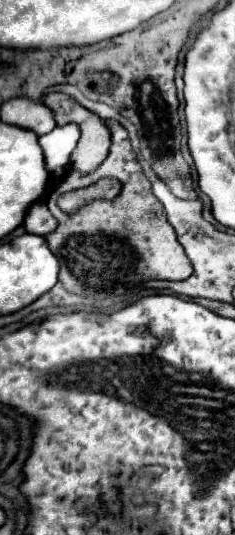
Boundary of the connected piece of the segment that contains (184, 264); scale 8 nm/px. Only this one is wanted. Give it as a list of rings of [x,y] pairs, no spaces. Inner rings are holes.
[[[106,120],[112,132],[112,148],[108,158],[92,174],[72,172],[68,174],[50,194],[46,206],[56,216],[58,230],[46,236],[50,250],[60,262],[60,282],[76,294],[104,298],[106,292],[122,294],[126,288],[136,286],[146,280],[186,280],[192,274],[192,262],[188,260],[184,248],[176,240],[174,228],[164,216],[164,206],[152,194],[152,184],[144,176],[142,166],[130,146],[128,132],[116,120]],[[110,176],[122,182],[122,194],[128,198],[128,224],[126,228],[108,228],[108,200],[92,200],[80,206],[76,212],[66,214],[58,208],[56,198],[68,190],[90,186],[96,180]],[[142,208],[142,210],[140,210]],[[110,236],[110,238],[108,238]],[[100,244],[100,246],[96,246]]]

